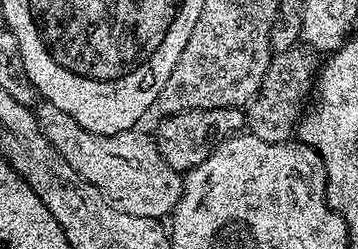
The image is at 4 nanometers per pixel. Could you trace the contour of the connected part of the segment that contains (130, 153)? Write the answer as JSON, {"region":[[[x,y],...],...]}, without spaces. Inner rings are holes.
{"region":[[[41,101],[35,107],[36,123],[50,140],[50,144],[94,189],[99,190],[116,209],[130,216],[164,220],[176,209],[184,191],[181,171],[170,168],[162,160],[151,133],[143,134],[140,128],[123,130],[117,134],[92,134],[52,102]],[[40,106],[40,107],[39,107]]]}

